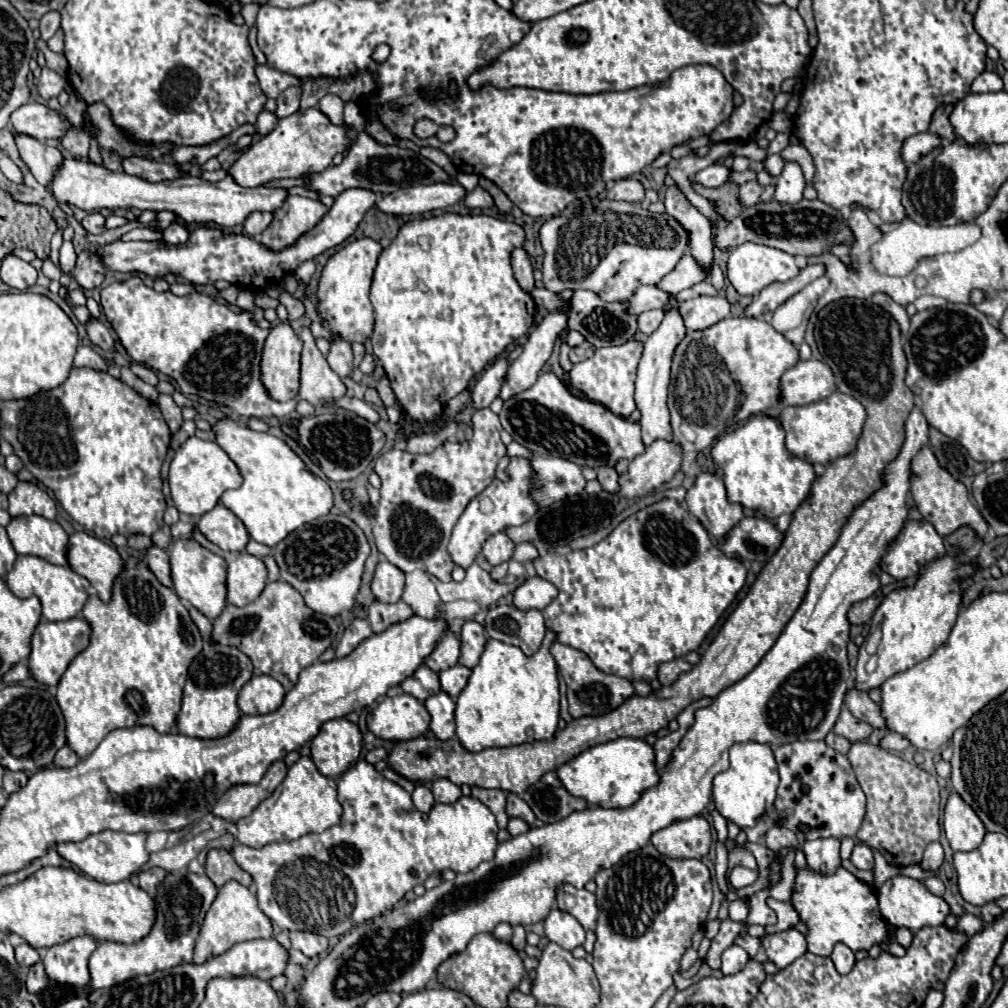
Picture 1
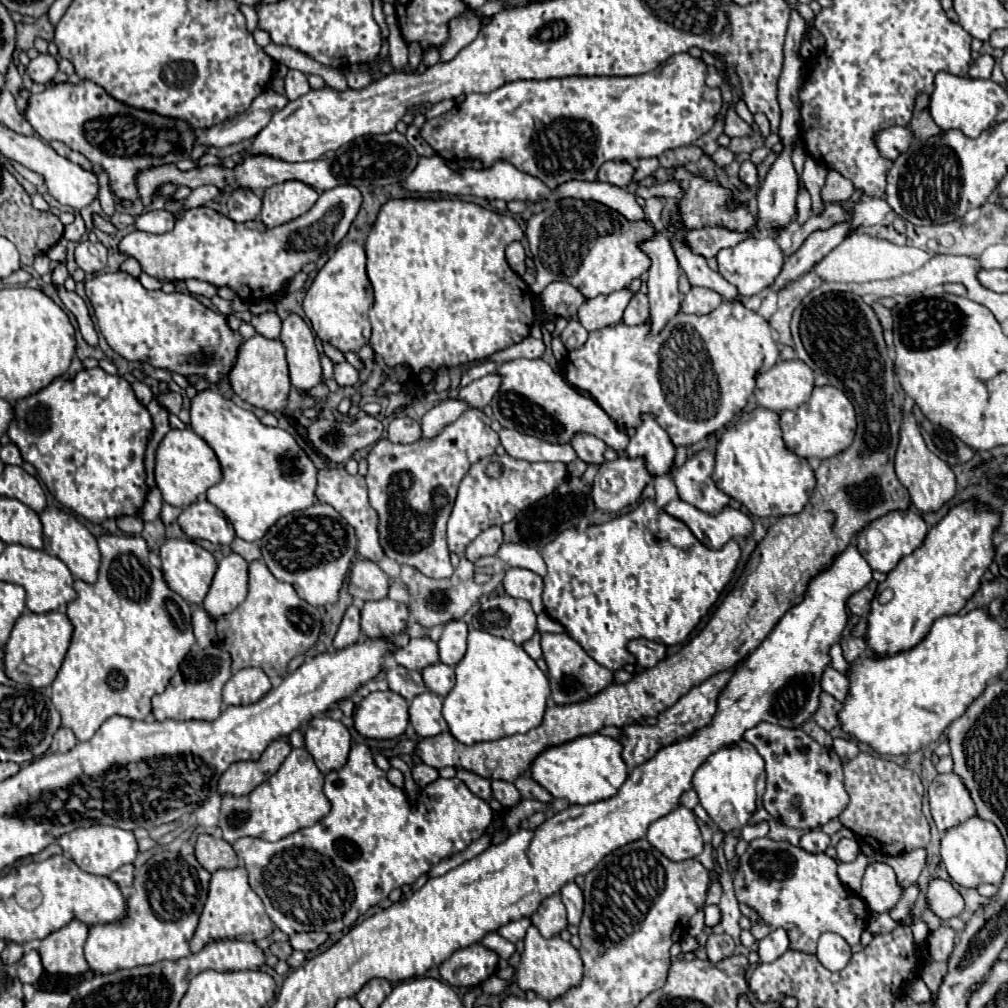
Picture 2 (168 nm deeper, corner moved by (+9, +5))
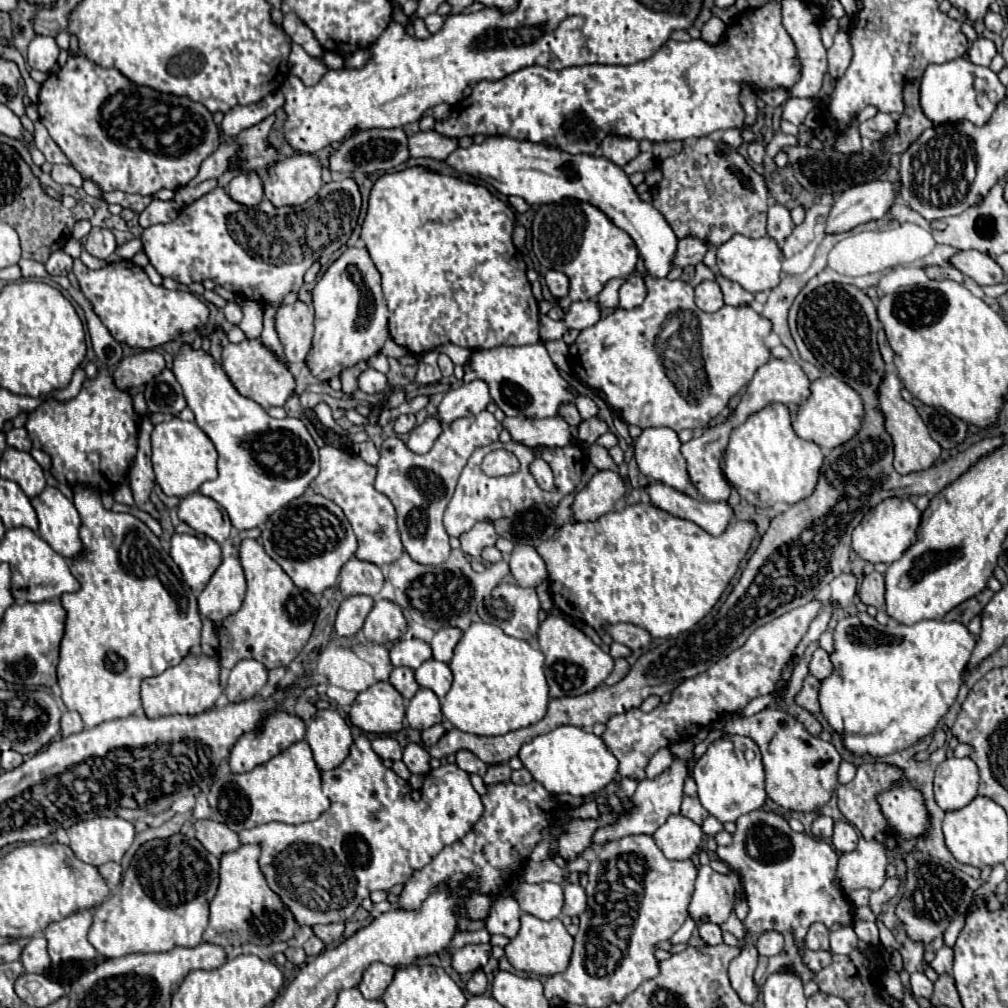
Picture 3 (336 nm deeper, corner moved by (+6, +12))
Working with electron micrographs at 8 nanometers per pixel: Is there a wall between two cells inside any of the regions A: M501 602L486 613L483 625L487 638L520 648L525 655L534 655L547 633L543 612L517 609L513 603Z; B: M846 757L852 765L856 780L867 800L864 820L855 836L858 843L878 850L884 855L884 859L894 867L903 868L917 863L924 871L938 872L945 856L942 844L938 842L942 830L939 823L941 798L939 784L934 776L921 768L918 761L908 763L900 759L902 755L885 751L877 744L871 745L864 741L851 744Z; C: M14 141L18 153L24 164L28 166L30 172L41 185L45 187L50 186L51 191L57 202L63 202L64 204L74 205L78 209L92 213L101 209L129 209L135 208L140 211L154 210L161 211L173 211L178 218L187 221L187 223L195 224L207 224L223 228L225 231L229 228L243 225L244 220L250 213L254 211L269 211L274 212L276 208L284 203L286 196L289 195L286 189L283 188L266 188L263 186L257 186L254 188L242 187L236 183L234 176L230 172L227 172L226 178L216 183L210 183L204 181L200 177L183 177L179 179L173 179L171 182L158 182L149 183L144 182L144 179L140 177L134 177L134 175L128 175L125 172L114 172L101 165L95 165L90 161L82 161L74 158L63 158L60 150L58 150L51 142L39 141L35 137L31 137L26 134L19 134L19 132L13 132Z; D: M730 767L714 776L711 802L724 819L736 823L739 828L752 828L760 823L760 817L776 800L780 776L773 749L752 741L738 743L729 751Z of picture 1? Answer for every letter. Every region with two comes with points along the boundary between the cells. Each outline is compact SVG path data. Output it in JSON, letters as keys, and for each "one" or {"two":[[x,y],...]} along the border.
{"A":"one","B":{"two":[[937,841],[932,841],[923,850],[919,860],[920,863]]},"C":{"two":[[63,158],[52,174],[50,186]]},"D":"one"}

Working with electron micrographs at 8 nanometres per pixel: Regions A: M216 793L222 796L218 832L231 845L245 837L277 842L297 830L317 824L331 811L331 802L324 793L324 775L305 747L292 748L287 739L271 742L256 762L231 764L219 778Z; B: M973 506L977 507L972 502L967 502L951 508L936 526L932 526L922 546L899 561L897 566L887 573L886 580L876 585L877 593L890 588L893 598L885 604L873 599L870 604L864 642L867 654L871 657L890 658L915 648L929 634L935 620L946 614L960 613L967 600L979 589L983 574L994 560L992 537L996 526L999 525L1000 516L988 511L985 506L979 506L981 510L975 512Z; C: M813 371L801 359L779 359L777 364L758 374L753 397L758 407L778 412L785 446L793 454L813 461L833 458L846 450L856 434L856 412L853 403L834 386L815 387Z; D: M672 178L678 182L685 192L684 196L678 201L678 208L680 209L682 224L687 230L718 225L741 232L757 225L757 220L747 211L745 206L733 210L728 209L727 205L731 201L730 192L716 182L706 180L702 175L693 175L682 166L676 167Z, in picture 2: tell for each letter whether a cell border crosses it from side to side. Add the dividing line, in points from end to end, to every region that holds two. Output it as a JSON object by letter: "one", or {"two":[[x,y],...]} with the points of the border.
{"A":{"two":[[292,748],[279,767],[248,793],[240,797],[229,794],[222,796]]},"B":"one","C":{"two":[[814,386],[811,395],[806,401],[795,409],[784,409],[778,413]]},"D":"one"}

